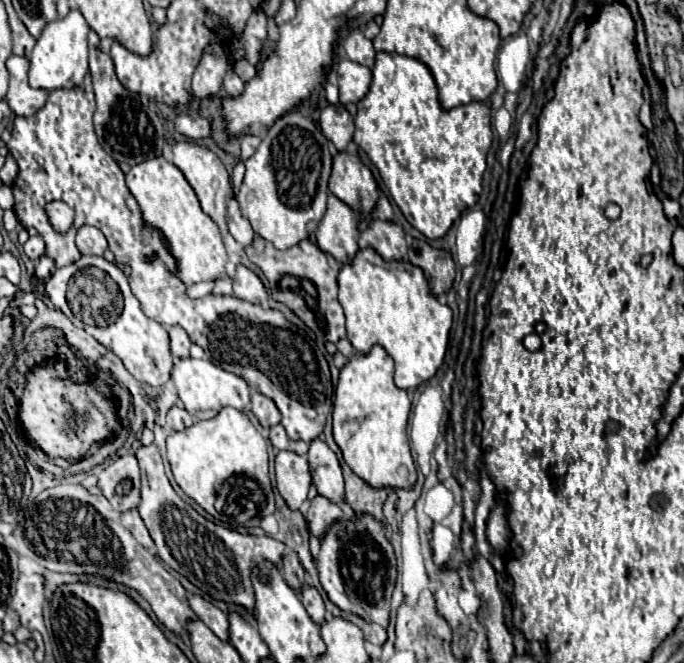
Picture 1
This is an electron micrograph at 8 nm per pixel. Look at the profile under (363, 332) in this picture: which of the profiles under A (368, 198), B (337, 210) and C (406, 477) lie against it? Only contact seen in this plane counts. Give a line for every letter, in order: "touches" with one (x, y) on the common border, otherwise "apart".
A: apart
B: touches (351, 259)
C: touches (393, 363)

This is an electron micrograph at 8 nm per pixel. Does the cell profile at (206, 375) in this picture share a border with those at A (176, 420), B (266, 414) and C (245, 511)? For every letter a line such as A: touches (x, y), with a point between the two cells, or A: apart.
A: touches (187, 411)
B: touches (249, 399)
C: touches (219, 410)

